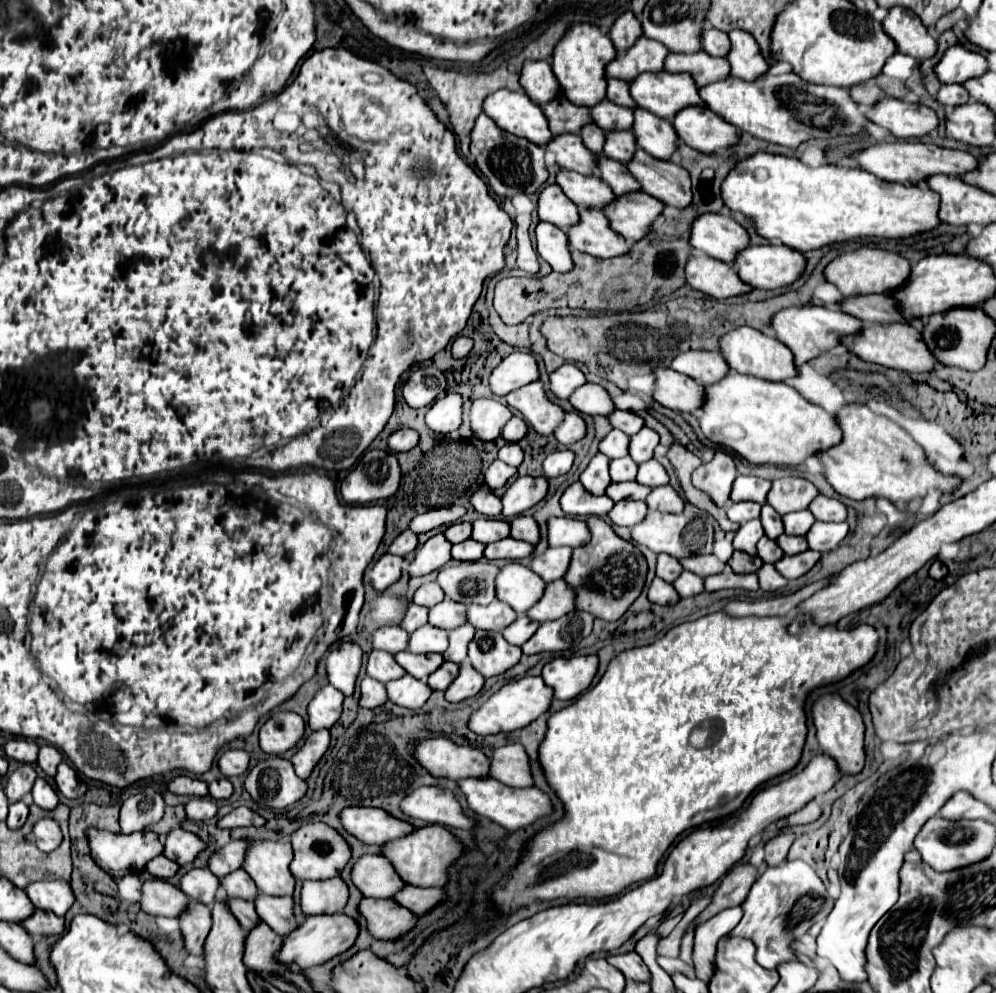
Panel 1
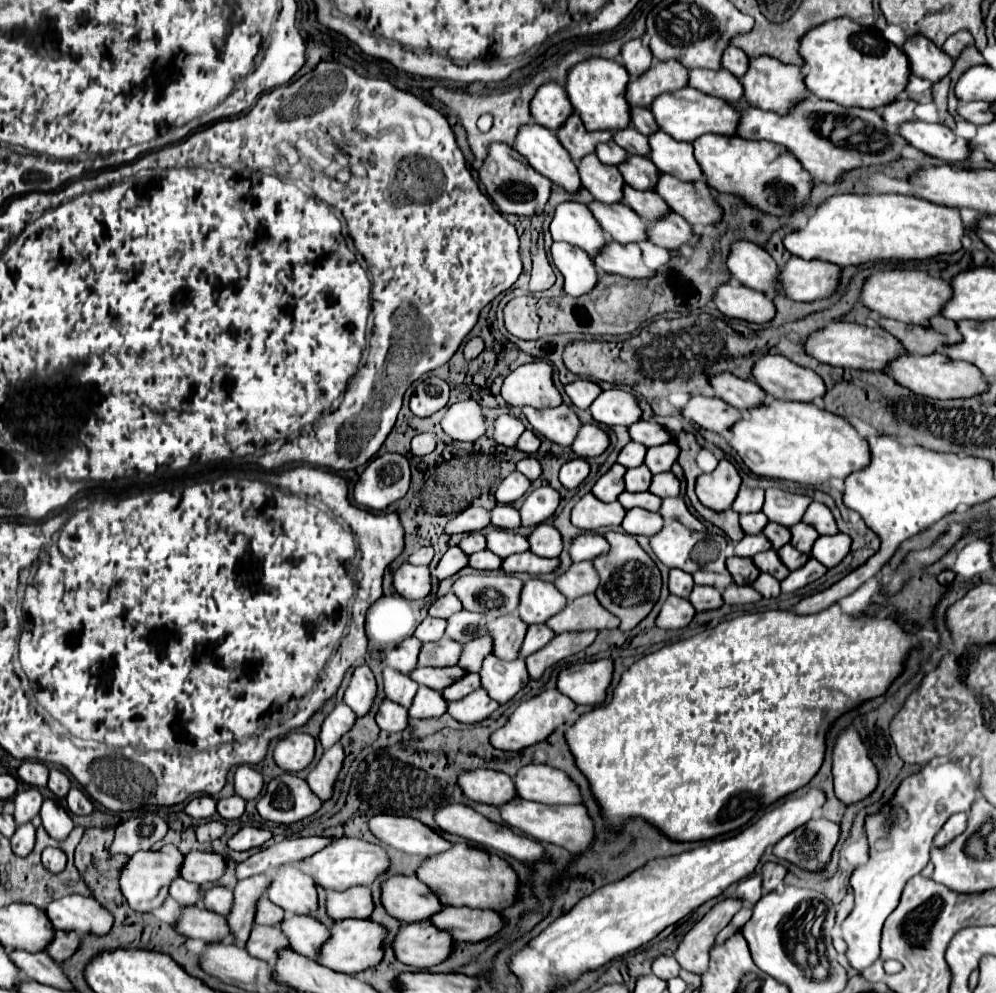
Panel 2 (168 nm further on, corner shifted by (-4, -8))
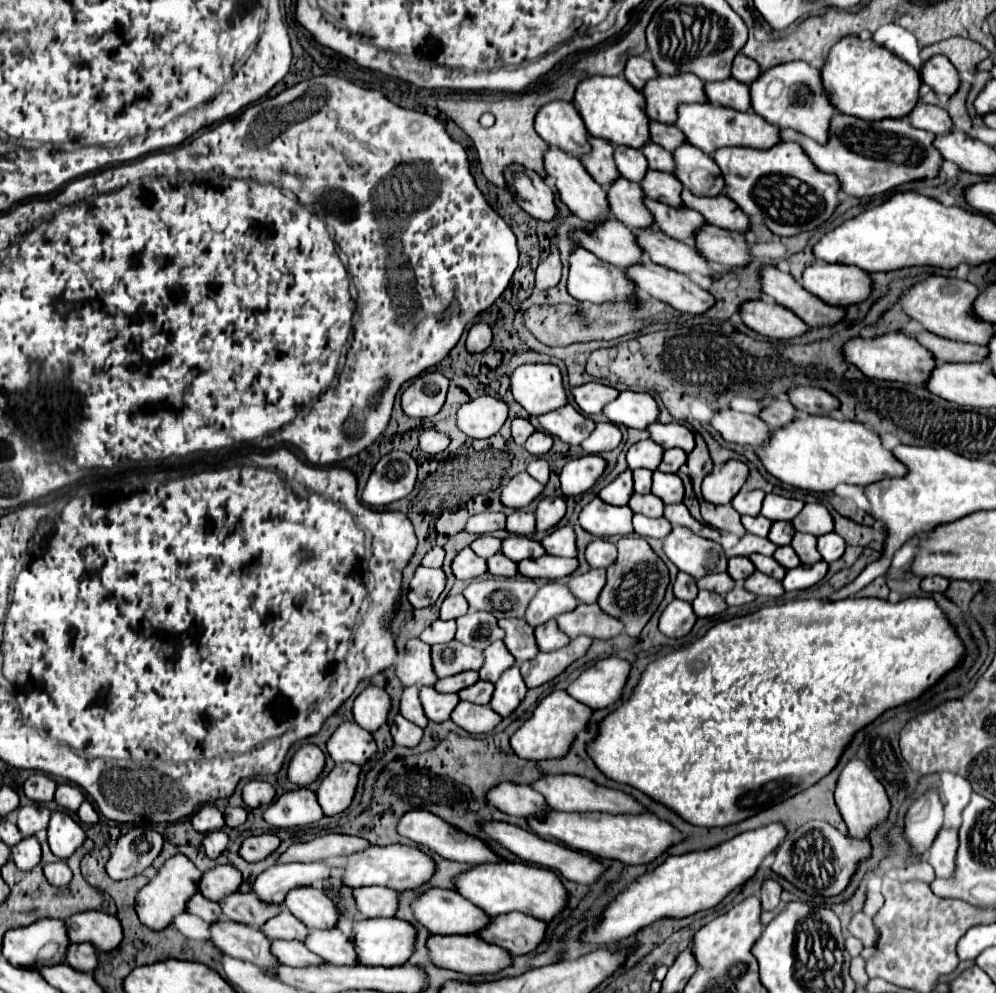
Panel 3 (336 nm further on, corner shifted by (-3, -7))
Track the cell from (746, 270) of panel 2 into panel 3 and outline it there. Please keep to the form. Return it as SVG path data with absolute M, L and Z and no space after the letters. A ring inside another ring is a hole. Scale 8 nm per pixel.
M763 267L761 275L763 275L763 291L769 297L773 297L779 305L791 309L809 327L835 325L847 313L845 307L831 307L823 303L819 297L809 295L809 291L789 273L783 273L775 267Z

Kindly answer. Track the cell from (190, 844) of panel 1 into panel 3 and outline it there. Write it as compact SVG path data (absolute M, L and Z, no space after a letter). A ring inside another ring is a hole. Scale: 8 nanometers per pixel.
M217 865L215 869L203 873L199 881L199 891L211 901L219 903L221 897L227 897L229 893L237 893L241 883L243 883L243 875L233 865Z

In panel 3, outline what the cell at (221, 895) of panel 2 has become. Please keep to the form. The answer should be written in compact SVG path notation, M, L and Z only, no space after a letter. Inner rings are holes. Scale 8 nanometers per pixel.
M233 893L219 905L223 909L223 919L251 927L261 927L269 917L275 917L283 909L281 905L261 905L253 893Z

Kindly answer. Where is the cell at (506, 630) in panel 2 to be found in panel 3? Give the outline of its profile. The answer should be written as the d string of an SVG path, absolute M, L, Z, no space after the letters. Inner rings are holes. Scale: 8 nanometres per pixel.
M501 619L499 625L505 631L505 645L519 665L537 657L539 649L533 635L533 627L527 625L525 619Z

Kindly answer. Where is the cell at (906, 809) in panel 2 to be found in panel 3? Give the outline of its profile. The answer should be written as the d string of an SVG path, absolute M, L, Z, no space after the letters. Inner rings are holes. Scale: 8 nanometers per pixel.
M935 789L927 791L919 801L915 801L905 817L905 837L911 849L925 853L943 825L943 805Z

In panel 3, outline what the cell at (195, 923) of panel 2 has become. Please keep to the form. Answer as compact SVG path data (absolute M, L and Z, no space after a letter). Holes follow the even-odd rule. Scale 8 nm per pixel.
M217 921L211 925L213 943L219 951L229 957L249 961L259 967L263 973L273 969L273 965L281 965L273 953L269 953L269 939L255 927L241 925L235 921Z

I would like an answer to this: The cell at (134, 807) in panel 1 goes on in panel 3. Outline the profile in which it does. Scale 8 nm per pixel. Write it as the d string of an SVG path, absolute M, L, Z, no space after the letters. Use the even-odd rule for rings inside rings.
M135 827L121 835L115 845L111 845L111 859L107 861L107 873L115 881L125 881L129 877L141 875L153 865L163 849L163 837L149 827Z

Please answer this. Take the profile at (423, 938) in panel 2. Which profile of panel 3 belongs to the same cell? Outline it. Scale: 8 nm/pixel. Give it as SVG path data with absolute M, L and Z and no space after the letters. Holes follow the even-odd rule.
M433 935L427 941L427 947L431 951L433 963L465 975L495 975L513 963L513 957L507 949L481 941L477 935Z

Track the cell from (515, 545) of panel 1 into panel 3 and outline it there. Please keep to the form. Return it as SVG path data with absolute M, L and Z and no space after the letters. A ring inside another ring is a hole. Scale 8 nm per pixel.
M539 557L539 559L525 559L519 563L519 575L527 579L547 579L555 581L575 573L579 567L577 559L563 559L563 557Z

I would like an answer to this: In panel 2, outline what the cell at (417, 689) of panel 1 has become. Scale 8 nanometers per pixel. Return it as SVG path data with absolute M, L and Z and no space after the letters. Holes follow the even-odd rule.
M420 686L412 700L412 706L408 708L408 716L410 718L438 718L446 712L446 708L448 704L440 692L428 686Z

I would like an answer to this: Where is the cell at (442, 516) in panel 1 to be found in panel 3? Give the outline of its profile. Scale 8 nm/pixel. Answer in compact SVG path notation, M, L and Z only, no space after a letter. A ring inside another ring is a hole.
M477 513L467 521L467 531L487 535L505 529L505 513Z

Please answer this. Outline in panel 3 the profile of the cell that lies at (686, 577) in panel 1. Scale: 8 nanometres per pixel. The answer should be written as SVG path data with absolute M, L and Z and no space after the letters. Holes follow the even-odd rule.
M699 591L699 595L695 597L695 601L691 605L693 605L697 617L713 617L727 609L727 603L713 591Z

